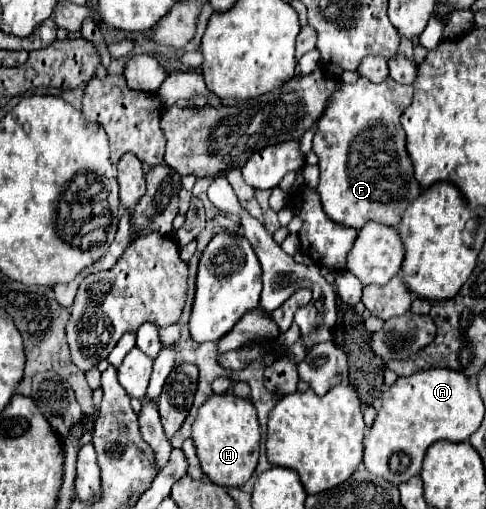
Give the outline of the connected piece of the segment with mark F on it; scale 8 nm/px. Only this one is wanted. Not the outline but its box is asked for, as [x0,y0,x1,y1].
[313,77,421,229]

